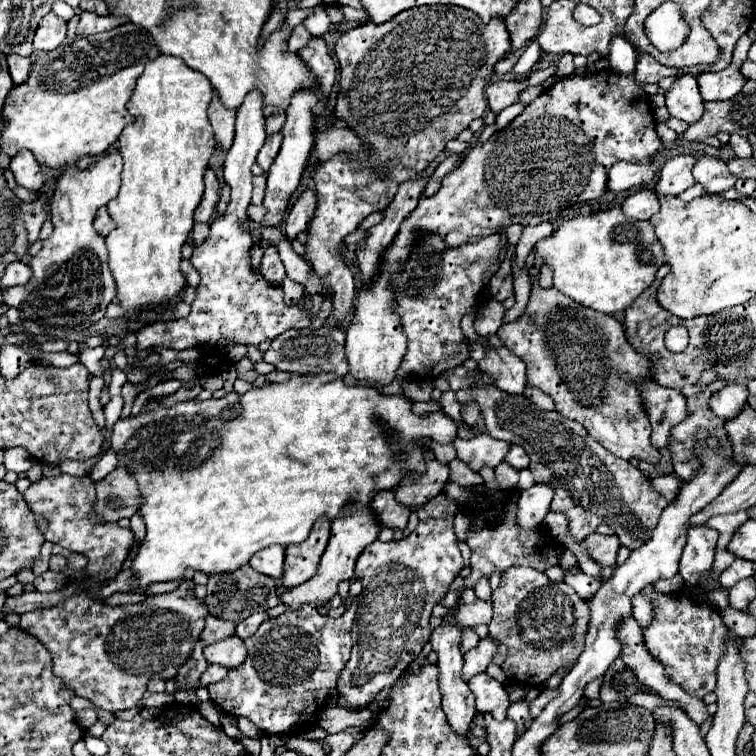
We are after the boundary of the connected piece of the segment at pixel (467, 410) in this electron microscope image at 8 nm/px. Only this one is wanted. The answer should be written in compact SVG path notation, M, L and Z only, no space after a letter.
M464 404L462 406L462 422L470 428L474 428L480 420L480 408L478 404Z

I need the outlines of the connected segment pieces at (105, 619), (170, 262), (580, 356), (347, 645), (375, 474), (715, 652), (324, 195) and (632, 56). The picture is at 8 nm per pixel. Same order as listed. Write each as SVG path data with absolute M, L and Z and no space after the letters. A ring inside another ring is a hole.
M182 580L182 584L170 594L152 596L140 604L126 604L116 608L104 606L102 600L88 598L86 594L76 594L66 604L22 614L20 626L22 630L36 636L44 646L48 646L48 652L54 660L56 676L62 678L64 684L68 684L76 696L82 696L94 706L108 712L128 710L142 700L146 686L152 678L174 678L178 668L186 662L194 644L198 642L208 610L194 596L192 588L194 582Z
M158 56L150 60L136 82L134 94L126 104L128 112L136 116L136 122L128 124L120 138L118 148L124 158L122 186L116 200L108 202L108 212L116 222L116 230L106 236L108 266L116 282L118 304L126 310L126 322L134 322L146 306L156 306L162 310L176 310L184 296L186 278L180 272L182 244L194 226L194 210L202 200L204 192L204 170L212 148L216 146L212 126L206 116L206 108L212 100L212 84L200 74L190 70L176 56Z
M534 286L530 294L530 302L526 312L508 324L502 324L498 330L504 346L514 352L526 364L528 386L540 388L556 402L556 410L582 424L588 434L598 440L608 452L616 454L624 460L644 460L650 464L660 462L660 450L650 444L650 420L640 396L640 382L652 380L652 364L656 364L656 356L644 356L636 352L626 336L622 324L612 314L600 314L592 308L584 308L576 304L556 288L540 288Z
M356 598L338 618L324 616L310 604L290 610L278 618L264 620L254 636L246 638L248 656L240 668L232 668L226 678L208 686L210 700L224 714L246 716L262 734L300 732L308 722L328 706L336 680L350 658L352 622L356 616Z
M318 374L314 378L302 378L302 376L292 376L292 380L282 382L282 384L268 384L262 388L254 388L248 390L246 394L238 394L238 392L230 392L224 398L208 398L208 400L184 400L178 402L170 408L166 408L162 404L162 398L152 398L148 400L148 404L144 406L144 410L138 416L128 416L128 418L120 418L114 428L112 428L112 438L110 438L110 448L116 452L118 456L118 468L126 468L138 482L138 490L142 496L142 504L138 506L138 514L142 516L144 524L146 524L146 536L138 546L138 554L132 560L132 578L138 580L138 586L132 592L144 592L150 584L158 582L166 582L166 580L180 580L184 578L186 570L194 570L194 572L204 572L204 574L218 574L218 572L234 572L236 568L244 566L250 562L250 558L262 550L268 548L272 544L280 544L280 546L290 546L290 544L300 544L308 538L312 524L320 518L320 516L328 516L330 520L336 518L336 514L342 510L342 506L348 500L354 500L356 504L368 504L376 492L380 490L388 490L398 486L402 472L408 468L412 470L412 474L418 474L424 470L424 460L422 460L422 444L420 438L432 438L436 442L448 444L456 438L456 424L444 414L444 412L434 412L428 416L416 416L412 412L412 402L408 402L404 396L384 396L380 394L376 388L370 386L346 386L342 382L340 376L334 374ZM374 416L378 416L388 428L392 428L394 432L398 432L400 440L402 440L402 452L400 456L392 456L390 454L390 446L388 440L382 432L382 428L372 420ZM198 438L208 440L212 438L212 448L204 450L204 448L194 448L194 442L198 442Z
M652 586L644 588L656 604L656 616L644 630L644 642L650 654L666 666L666 674L684 686L692 696L706 696L716 688L716 666L722 654L722 638L726 626L722 616L708 604L694 604L684 594L660 594Z
M420 6L420 8L412 8L412 10L404 10L400 12L400 16L394 16L392 20L388 20L388 24L362 24L362 26L356 26L352 30L348 30L346 34L342 34L336 42L336 58L338 58L338 64L340 64L340 92L338 92L338 100L336 100L336 108L334 108L334 118L338 122L344 122L346 128L350 128L366 146L366 156L368 160L362 162L358 160L356 156L352 154L344 154L344 152L338 152L336 156L332 156L330 160L326 162L318 162L312 170L312 182L314 182L314 188L318 188L316 192L316 212L310 220L310 228L308 228L308 240L306 240L306 252L304 252L304 260L310 264L312 272L316 272L316 276L320 278L322 282L322 296L326 300L332 302L332 312L328 314L328 318L324 320L324 326L330 326L330 328L340 328L340 324L348 318L350 310L352 310L352 302L354 302L354 274L352 270L344 264L344 256L342 256L342 250L346 248L344 244L344 238L354 232L360 222L372 214L372 212L382 212L386 210L386 206L392 202L398 186L404 182L404 180L410 180L412 176L418 176L418 172L422 172L442 150L444 150L444 144L448 140L454 140L464 128L470 126L472 120L476 118L482 118L484 110L486 110L486 102L484 102L484 88L490 84L492 80L492 70L494 70L494 64L508 52L510 48L510 36L508 36L508 30L506 30L506 24L504 20L500 18L494 18L490 20L488 24L482 24L482 20L466 10L466 8L460 8L460 6Z
M614 36L610 40L610 48L608 48L608 62L610 62L612 70L630 74L636 68L636 52L622 36Z

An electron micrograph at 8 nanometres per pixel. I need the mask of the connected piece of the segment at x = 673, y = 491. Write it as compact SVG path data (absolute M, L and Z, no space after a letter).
M664 474L664 476L658 476L658 478L652 478L652 488L662 496L666 498L668 502L674 502L678 492L680 492L680 486L682 486L682 480L676 476L676 474Z

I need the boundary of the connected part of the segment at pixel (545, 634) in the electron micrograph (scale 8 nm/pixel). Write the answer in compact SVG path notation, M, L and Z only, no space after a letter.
M510 568L502 574L502 584L492 594L494 618L488 624L488 638L508 646L508 656L502 664L506 676L526 688L544 684L558 668L572 666L580 652L584 650L584 634L588 628L588 604L578 598L576 592L564 582L552 582L544 572L534 568Z

